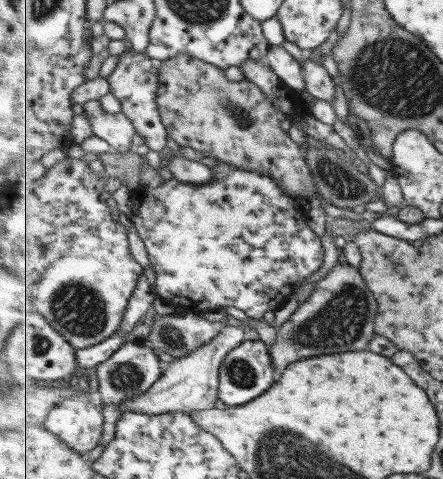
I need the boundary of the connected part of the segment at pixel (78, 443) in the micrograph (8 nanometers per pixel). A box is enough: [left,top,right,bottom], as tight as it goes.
[45,393,104,455]

